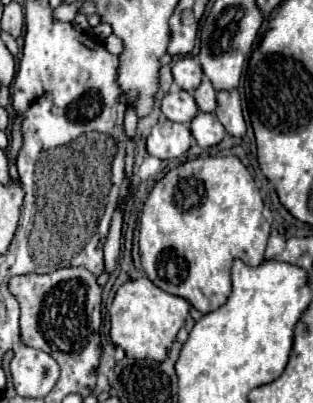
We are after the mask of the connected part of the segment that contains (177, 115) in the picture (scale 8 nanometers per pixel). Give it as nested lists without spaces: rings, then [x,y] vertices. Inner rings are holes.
[[[172,90],[162,100],[162,112],[172,122],[190,124],[192,118],[198,114],[198,104],[190,92]]]

